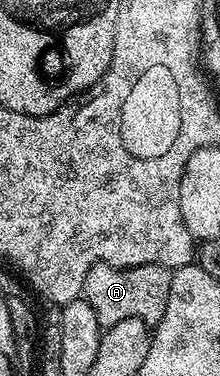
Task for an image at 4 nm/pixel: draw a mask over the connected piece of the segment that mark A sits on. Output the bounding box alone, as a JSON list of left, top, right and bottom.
[83,263,173,328]

